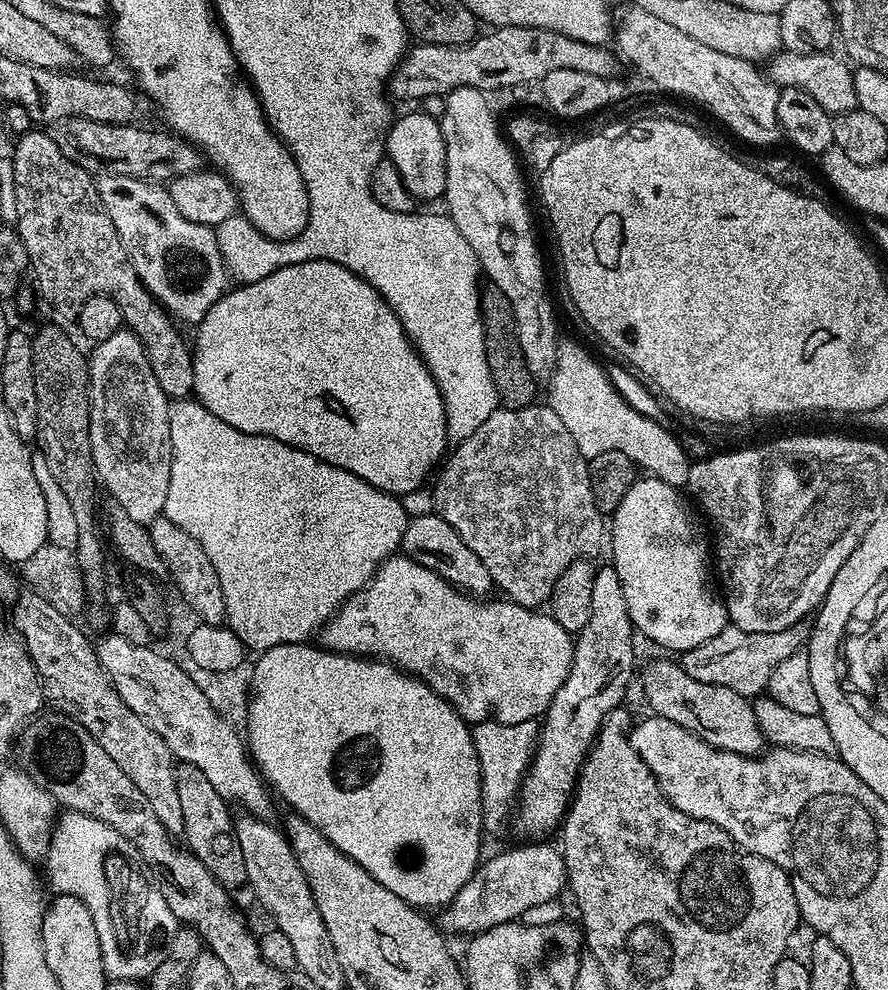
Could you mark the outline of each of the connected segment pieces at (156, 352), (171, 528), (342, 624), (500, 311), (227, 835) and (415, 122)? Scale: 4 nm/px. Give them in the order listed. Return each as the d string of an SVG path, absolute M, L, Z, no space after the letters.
M47 131L26 132L17 140L11 160L20 217L14 227L26 246L31 275L33 277L36 275L36 282L40 286L45 302L62 317L72 318L72 320L79 317L82 306L92 297L108 296L120 302L125 325L132 335L140 340L143 355L147 356L154 370L154 378L158 378L158 386L162 386L169 401L189 399L193 395L194 386L192 348L189 343L187 345L184 342L183 334L176 329L177 321L149 292L137 271L134 270L133 264L128 260L126 250L122 246L122 238L118 238L118 230L114 230L114 222L110 222L110 214L106 214L102 206L93 173L70 162L70 158L66 158L66 154L58 150L58 146Z
M160 516L152 524L147 525L150 538L154 538L154 546L158 554L162 554L162 562L167 575L172 575L176 588L180 591L179 599L197 611L205 624L223 625L226 621L226 598L222 594L222 582L218 582L218 574L214 574L214 566L210 566L210 558L206 558L206 550L182 526L174 526L165 516Z
M393 554L387 560L383 560L380 569L372 575L365 588L359 588L342 607L336 611L331 620L327 620L324 627L318 633L318 640L327 651L345 656L358 656L361 658L379 658L397 668L401 672L407 672L418 677L423 684L430 686L445 700L445 702L455 710L463 720L467 720L469 725L481 724L487 720L502 722L503 724L513 724L514 722L526 722L543 717L548 711L550 702L554 694L566 682L566 674L570 674L572 665L572 645L574 643L573 633L562 630L558 622L547 611L524 608L520 604L515 604L513 600L499 598L473 598L467 592L461 592L450 582L446 582L444 577L439 576L434 570L414 562L409 556L403 554Z
M495 286L483 289L480 297L480 317L483 318L484 345L490 378L494 382L497 401L506 408L524 408L537 399L537 379L530 374L522 346L518 342L518 330L514 322L514 310L510 310L510 298Z
M177 763L176 785L178 786L178 799L182 805L182 822L184 830L183 839L186 838L188 851L195 854L198 862L218 878L218 882L226 889L244 888L248 883L246 878L246 861L242 859L242 850L238 847L236 825L233 813L228 813L229 801L214 790L214 786L198 766Z
M423 110L408 112L405 116L397 115L386 132L386 156L394 162L406 190L410 190L410 194L415 196L417 201L439 201L443 197L446 190L446 142L442 138L437 117L426 114Z

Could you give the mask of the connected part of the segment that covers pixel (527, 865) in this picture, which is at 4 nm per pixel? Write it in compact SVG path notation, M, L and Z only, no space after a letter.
M524 842L521 848L508 848L505 852L500 852L497 856L485 859L476 865L476 873L472 875L466 882L466 886L462 886L462 890L458 890L458 894L449 904L445 904L439 909L438 924L445 933L451 932L468 932L467 934L475 934L485 932L494 926L502 926L503 924L511 924L519 921L524 917L530 906L542 906L542 902L550 902L559 897L560 891L565 891L568 875L566 874L566 866L564 860L560 857L559 847L552 848L548 842Z

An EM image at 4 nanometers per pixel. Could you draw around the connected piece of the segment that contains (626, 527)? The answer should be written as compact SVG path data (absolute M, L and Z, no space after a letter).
M645 475L638 478L630 486L630 490L626 490L626 498L622 498L622 502L618 502L615 512L610 516L610 544L612 540L612 560L611 567L615 568L618 574L618 582L622 582L622 594L626 594L626 610L632 619L632 627L637 632L641 632L653 642L661 650L676 652L672 654L683 654L694 650L694 646L702 646L706 642L710 642L710 638L714 638L714 634L718 634L726 627L729 627L728 609L725 601L722 599L721 593L718 591L717 585L708 581L708 568L710 572L710 536L706 531L705 525L698 519L697 513L688 509L689 501L680 497L681 489L674 484L668 484L661 477Z

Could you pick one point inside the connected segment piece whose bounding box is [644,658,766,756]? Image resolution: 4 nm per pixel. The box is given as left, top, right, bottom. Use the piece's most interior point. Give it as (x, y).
(723, 718)

